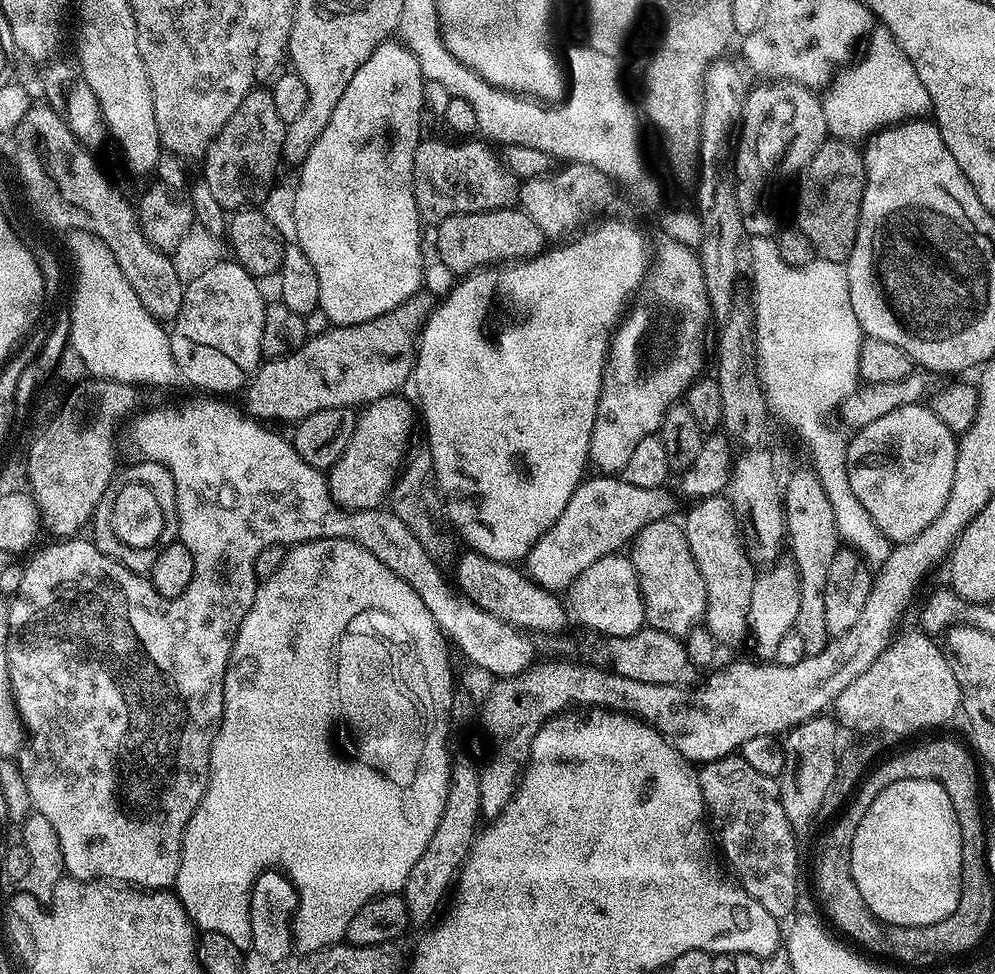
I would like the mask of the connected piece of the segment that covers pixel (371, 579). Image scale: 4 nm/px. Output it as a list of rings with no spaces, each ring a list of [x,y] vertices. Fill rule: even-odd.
[[[324,538],[323,540],[311,540],[305,544],[293,544],[285,551],[282,566],[278,566],[278,570],[274,570],[274,574],[270,574],[270,578],[259,581],[254,594],[254,602],[250,606],[246,618],[242,618],[242,626],[237,630],[232,641],[232,653],[230,654],[230,662],[226,666],[226,678],[224,679],[224,713],[222,714],[220,729],[210,750],[210,774],[208,775],[206,794],[184,831],[182,854],[180,855],[174,891],[177,898],[182,902],[186,914],[200,932],[226,934],[226,938],[230,938],[230,942],[234,942],[234,946],[245,950],[251,949],[252,935],[248,928],[248,884],[252,884],[252,876],[256,876],[256,872],[260,872],[260,868],[264,868],[264,864],[284,864],[284,868],[288,868],[288,872],[292,872],[292,876],[296,876],[296,884],[300,884],[300,896],[304,896],[304,901],[300,904],[300,920],[296,920],[296,928],[292,932],[292,938],[295,947],[304,954],[320,952],[324,948],[331,948],[333,944],[341,943],[347,937],[350,918],[354,918],[354,914],[358,914],[358,910],[362,910],[362,906],[366,906],[366,902],[370,902],[376,896],[403,893],[406,878],[410,878],[410,870],[414,870],[414,862],[418,862],[418,858],[422,858],[422,854],[426,854],[426,846],[430,846],[430,838],[434,838],[434,830],[438,830],[438,822],[442,818],[442,810],[446,806],[446,798],[448,797],[450,753],[447,750],[447,740],[450,733],[449,716],[452,700],[449,651],[446,636],[438,626],[438,622],[434,622],[434,614],[430,614],[430,610],[426,610],[426,602],[422,602],[420,595],[409,584],[402,582],[402,578],[398,578],[398,574],[394,574],[389,568],[382,566],[382,562],[378,562],[378,558],[374,558],[374,554],[370,554],[370,550],[362,550],[362,546],[358,546],[349,540]]]

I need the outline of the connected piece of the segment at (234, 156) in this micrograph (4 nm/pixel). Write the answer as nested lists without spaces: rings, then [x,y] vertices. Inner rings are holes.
[[[257,86],[246,94],[246,98],[213,139],[209,142],[202,157],[204,163],[204,184],[212,195],[212,204],[225,210],[247,209],[260,206],[272,192],[272,183],[276,180],[276,167],[282,164],[284,129],[278,110],[274,110],[274,98],[267,87]]]

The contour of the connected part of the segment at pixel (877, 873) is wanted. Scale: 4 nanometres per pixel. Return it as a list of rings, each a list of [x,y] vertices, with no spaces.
[[[910,778],[886,787],[871,803],[866,818],[862,818],[854,834],[850,866],[858,893],[865,899],[866,906],[877,921],[888,926],[926,926],[954,914],[958,906],[964,847],[958,818],[946,790],[940,788],[938,781]]]

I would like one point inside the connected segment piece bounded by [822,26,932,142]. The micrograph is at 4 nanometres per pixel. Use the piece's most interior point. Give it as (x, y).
(882, 89)

